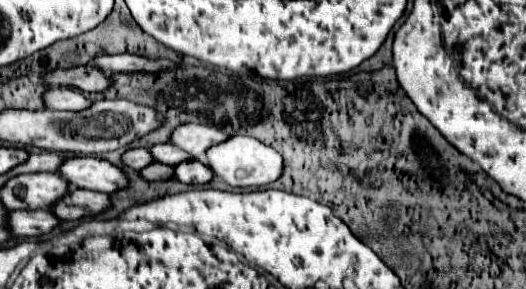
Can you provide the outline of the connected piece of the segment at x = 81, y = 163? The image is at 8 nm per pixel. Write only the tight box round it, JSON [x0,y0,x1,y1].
[58,156,126,194]

